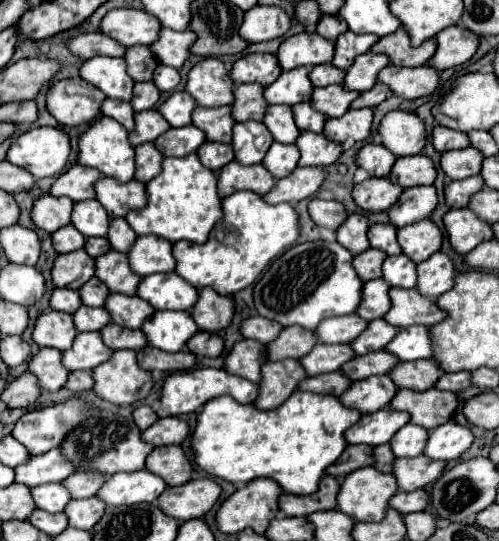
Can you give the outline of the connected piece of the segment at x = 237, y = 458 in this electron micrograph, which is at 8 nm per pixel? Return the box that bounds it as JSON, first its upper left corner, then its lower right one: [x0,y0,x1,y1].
[191,391,359,495]

